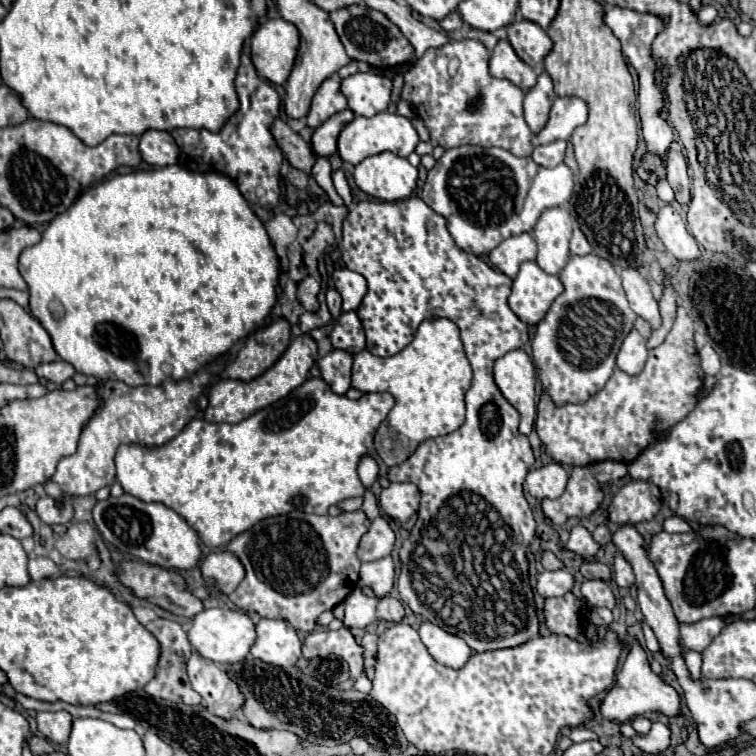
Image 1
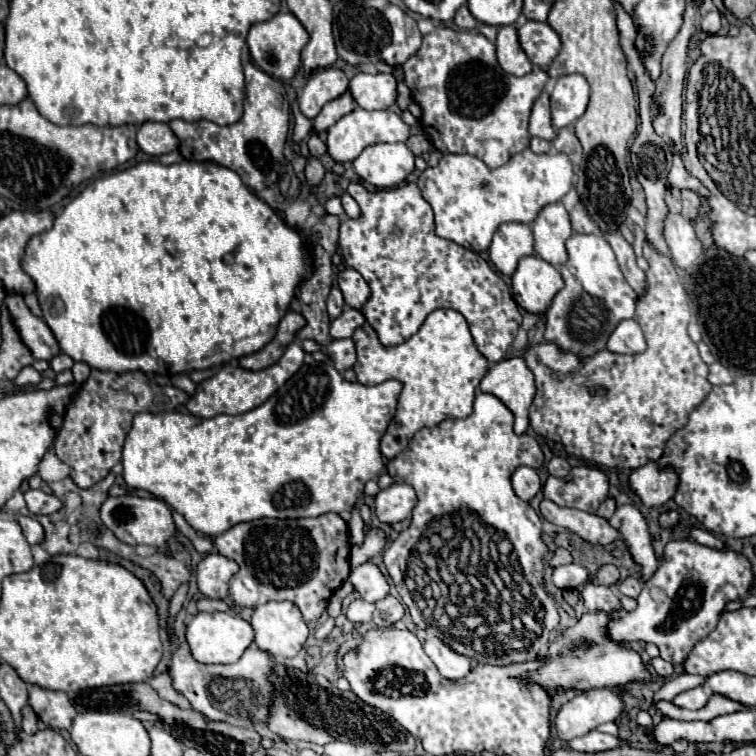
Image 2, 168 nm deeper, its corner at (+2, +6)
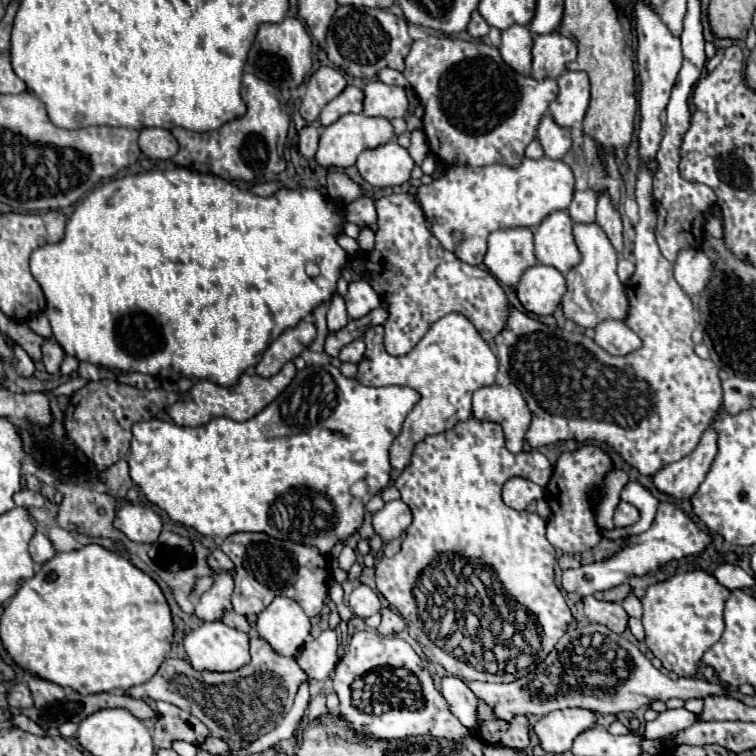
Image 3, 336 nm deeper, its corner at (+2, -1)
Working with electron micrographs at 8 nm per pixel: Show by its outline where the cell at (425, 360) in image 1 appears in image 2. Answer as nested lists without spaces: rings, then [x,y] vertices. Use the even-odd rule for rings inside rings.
[[[432,311],[418,333],[396,347],[384,347],[368,323],[358,327],[352,339],[358,353],[358,361],[354,363],[358,383],[378,385],[386,379],[396,379],[402,383],[396,415],[380,441],[380,451],[384,457],[394,459],[398,453],[402,453],[410,443],[410,437],[414,437],[414,433],[422,427],[436,427],[444,419],[468,417],[472,413],[472,403],[478,385],[486,375],[488,361],[478,353],[468,331],[468,323],[458,311]]]

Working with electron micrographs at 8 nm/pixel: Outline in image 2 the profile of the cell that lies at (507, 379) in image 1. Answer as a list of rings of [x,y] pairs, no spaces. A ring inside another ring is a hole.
[[[508,357],[492,365],[484,375],[480,389],[496,395],[514,413],[514,433],[520,435],[528,429],[528,411],[536,385],[524,357]]]

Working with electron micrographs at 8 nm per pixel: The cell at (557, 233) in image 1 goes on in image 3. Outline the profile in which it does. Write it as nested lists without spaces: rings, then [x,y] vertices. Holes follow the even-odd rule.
[[[552,212],[536,230],[534,230],[534,252],[538,262],[550,264],[566,274],[580,262],[578,246],[572,238],[572,226],[568,212]]]

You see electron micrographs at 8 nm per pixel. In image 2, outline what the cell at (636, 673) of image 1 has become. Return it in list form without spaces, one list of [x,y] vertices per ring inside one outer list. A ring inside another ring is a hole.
[[[592,689],[586,691],[566,705],[556,715],[556,733],[562,741],[572,741],[600,723],[616,721],[624,711],[624,697],[620,689]]]

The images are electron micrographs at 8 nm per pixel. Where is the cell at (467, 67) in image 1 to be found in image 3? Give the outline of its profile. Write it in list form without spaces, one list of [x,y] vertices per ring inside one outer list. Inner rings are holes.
[[[450,36],[416,40],[402,74],[424,106],[422,122],[428,146],[448,166],[518,166],[548,104],[558,96],[554,78],[538,82],[532,76],[522,76],[500,58],[498,48]]]

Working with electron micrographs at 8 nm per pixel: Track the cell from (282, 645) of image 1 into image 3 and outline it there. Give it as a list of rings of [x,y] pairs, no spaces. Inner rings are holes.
[[[284,596],[274,598],[258,614],[258,632],[282,656],[296,656],[310,636],[310,618],[302,608]]]

